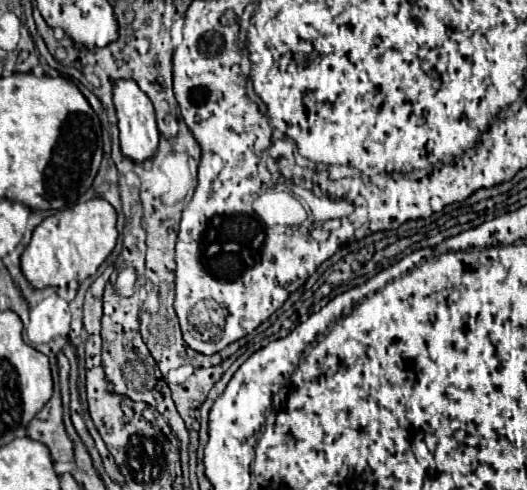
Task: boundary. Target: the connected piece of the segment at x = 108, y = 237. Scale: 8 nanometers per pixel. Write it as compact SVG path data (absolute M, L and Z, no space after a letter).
M95 198L45 218L21 254L21 272L31 288L65 288L71 280L83 282L109 258L117 242L117 214L107 200Z

